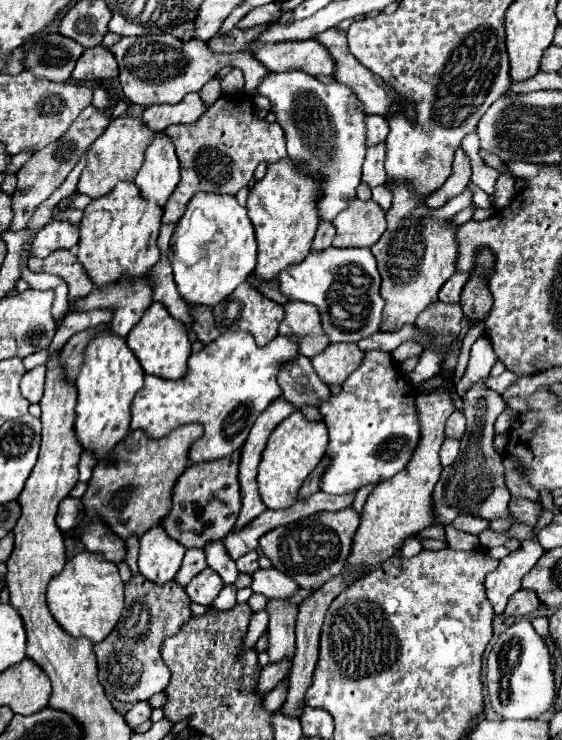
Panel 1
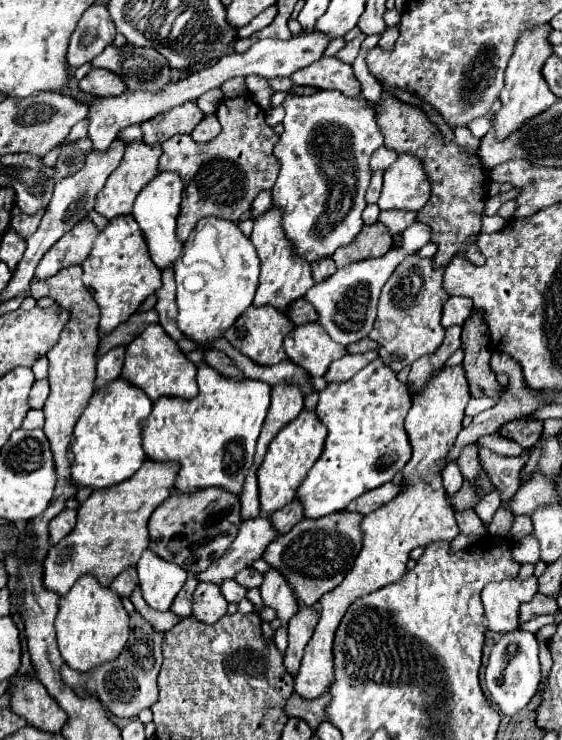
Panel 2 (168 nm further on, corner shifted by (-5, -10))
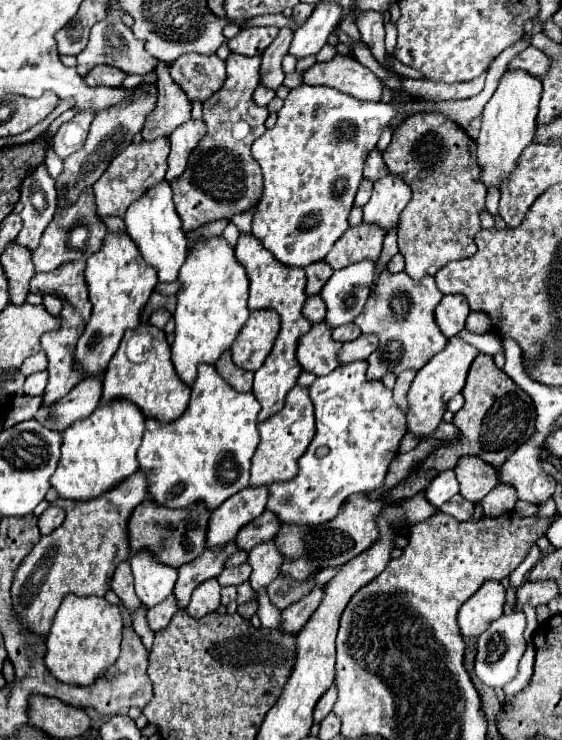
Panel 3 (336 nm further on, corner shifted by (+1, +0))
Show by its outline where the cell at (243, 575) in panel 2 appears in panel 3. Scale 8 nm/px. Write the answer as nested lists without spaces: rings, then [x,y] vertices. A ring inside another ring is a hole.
[[[241,564],[241,566],[233,566],[233,568],[225,568],[217,580],[221,586],[239,586],[243,582],[249,580],[249,574],[251,574],[251,566],[247,564]]]

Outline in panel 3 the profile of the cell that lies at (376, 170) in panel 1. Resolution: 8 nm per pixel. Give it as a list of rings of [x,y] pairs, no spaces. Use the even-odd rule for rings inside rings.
[[[363,180],[361,186],[359,186],[359,192],[355,196],[355,204],[353,206],[363,206],[371,198],[371,192],[373,192],[373,184],[367,182],[367,180]]]

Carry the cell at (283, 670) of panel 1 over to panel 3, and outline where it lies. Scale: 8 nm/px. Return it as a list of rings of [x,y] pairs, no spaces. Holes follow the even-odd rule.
[[[315,586],[307,596],[303,596],[299,602],[291,604],[289,608],[281,612],[283,614],[281,630],[289,634],[297,634],[305,626],[305,622],[311,618],[311,614],[317,610],[321,600],[323,600],[323,586]]]

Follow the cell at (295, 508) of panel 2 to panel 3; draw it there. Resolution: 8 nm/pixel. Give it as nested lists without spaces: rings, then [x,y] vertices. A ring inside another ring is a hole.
[[[265,510],[259,518],[255,518],[255,522],[251,522],[251,524],[243,526],[243,530],[239,530],[239,534],[235,538],[237,550],[249,552],[259,542],[271,540],[279,532],[279,526],[281,526],[279,518],[273,512]]]

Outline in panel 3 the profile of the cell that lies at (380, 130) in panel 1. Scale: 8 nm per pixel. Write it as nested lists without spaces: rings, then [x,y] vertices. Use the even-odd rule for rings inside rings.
[[[373,150],[365,162],[365,172],[363,172],[363,178],[365,180],[371,180],[371,182],[377,182],[381,178],[387,176],[387,168],[385,168],[385,162],[383,162],[383,156]]]

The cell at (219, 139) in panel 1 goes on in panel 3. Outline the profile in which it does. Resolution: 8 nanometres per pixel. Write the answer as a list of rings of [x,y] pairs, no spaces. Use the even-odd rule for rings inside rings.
[[[229,54],[225,64],[225,84],[203,104],[203,122],[207,124],[207,132],[197,150],[191,152],[183,176],[171,184],[175,210],[181,216],[185,232],[191,232],[207,222],[231,220],[235,214],[257,206],[263,194],[261,168],[251,156],[251,144],[265,132],[265,120],[269,116],[267,108],[253,102],[253,92],[259,84],[261,56],[247,58]]]

